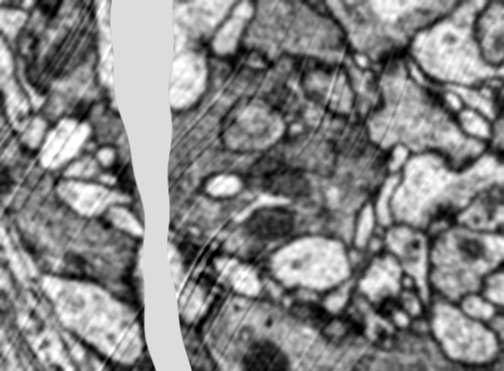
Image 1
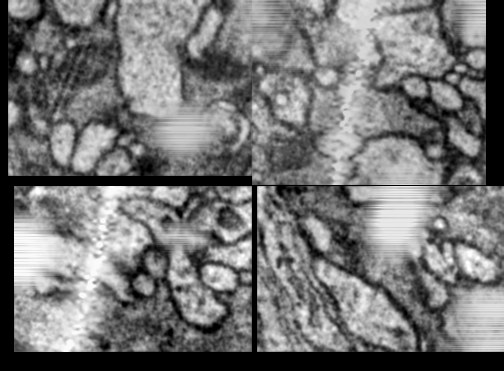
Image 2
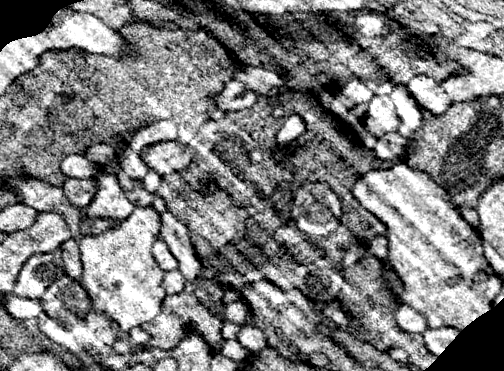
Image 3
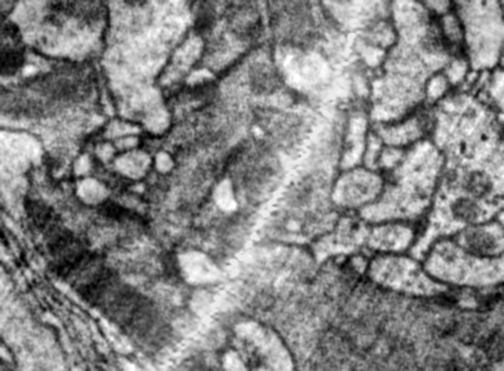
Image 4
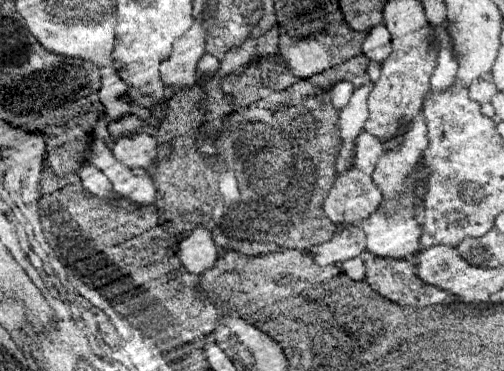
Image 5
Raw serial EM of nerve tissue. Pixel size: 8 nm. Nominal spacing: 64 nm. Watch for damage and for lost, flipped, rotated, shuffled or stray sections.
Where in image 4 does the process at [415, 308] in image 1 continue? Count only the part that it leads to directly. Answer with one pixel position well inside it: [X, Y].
[399, 272]

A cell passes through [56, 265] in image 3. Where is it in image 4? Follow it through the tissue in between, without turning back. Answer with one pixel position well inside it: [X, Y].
[490, 239]

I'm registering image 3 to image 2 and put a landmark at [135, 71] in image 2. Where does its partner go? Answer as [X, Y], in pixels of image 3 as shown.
[421, 199]

